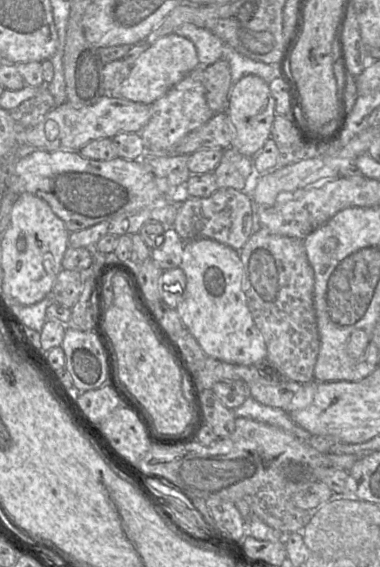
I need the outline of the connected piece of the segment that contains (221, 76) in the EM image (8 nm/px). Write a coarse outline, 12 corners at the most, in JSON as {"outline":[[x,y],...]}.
{"outline":[[228,61],[204,68],[213,113],[226,112],[232,88]]}

